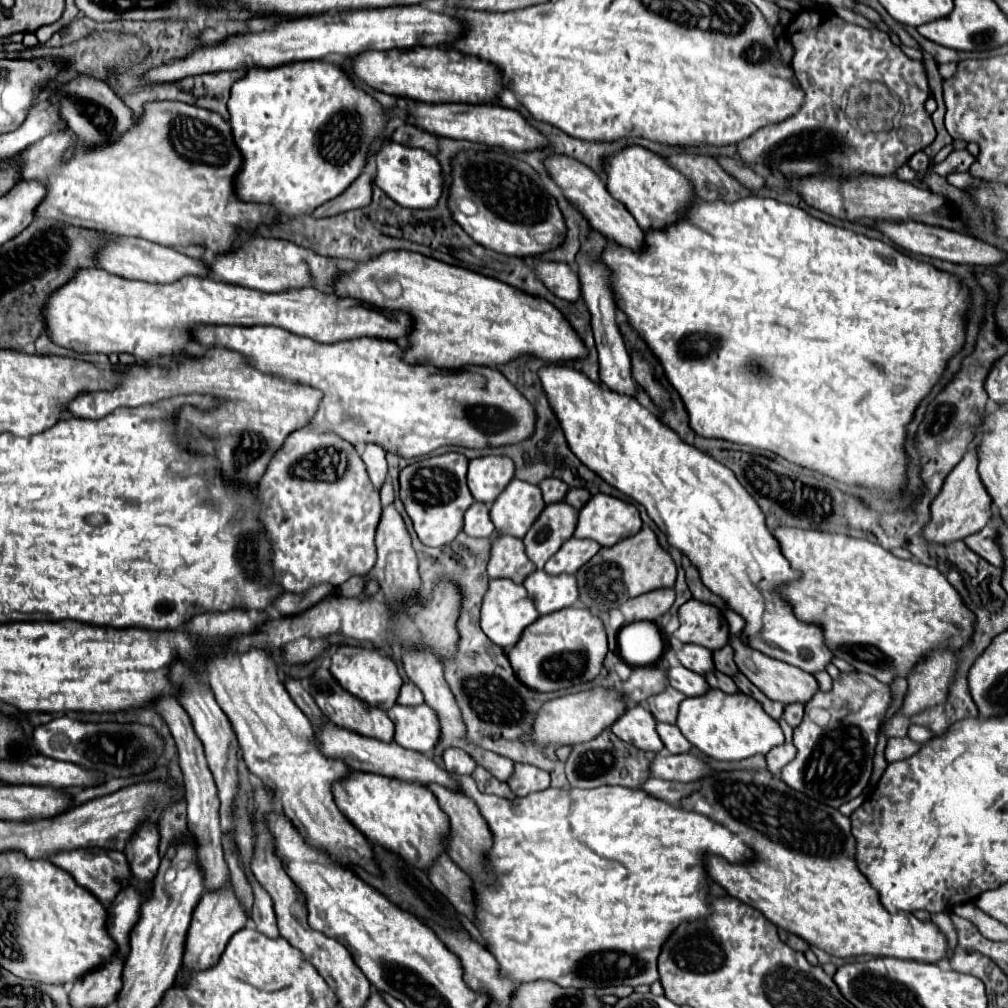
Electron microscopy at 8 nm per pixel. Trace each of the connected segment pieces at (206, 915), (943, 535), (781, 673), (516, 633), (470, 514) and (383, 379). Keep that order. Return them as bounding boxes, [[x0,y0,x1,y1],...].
[[175,882,247,986],[923,446,993,544],[729,634,819,704],[481,578,539,650],[463,502,495,538],[195,326,535,458]]

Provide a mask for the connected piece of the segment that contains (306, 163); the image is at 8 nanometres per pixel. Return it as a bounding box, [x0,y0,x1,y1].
[229,60,405,218]

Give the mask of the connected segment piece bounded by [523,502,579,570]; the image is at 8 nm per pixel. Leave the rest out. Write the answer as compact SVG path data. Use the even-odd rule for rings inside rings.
M567 502L547 504L537 522L529 528L525 542L525 552L529 560L541 570L545 562L573 536L579 512Z

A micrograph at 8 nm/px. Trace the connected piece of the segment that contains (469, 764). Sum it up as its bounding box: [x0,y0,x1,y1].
[443,748,475,774]

